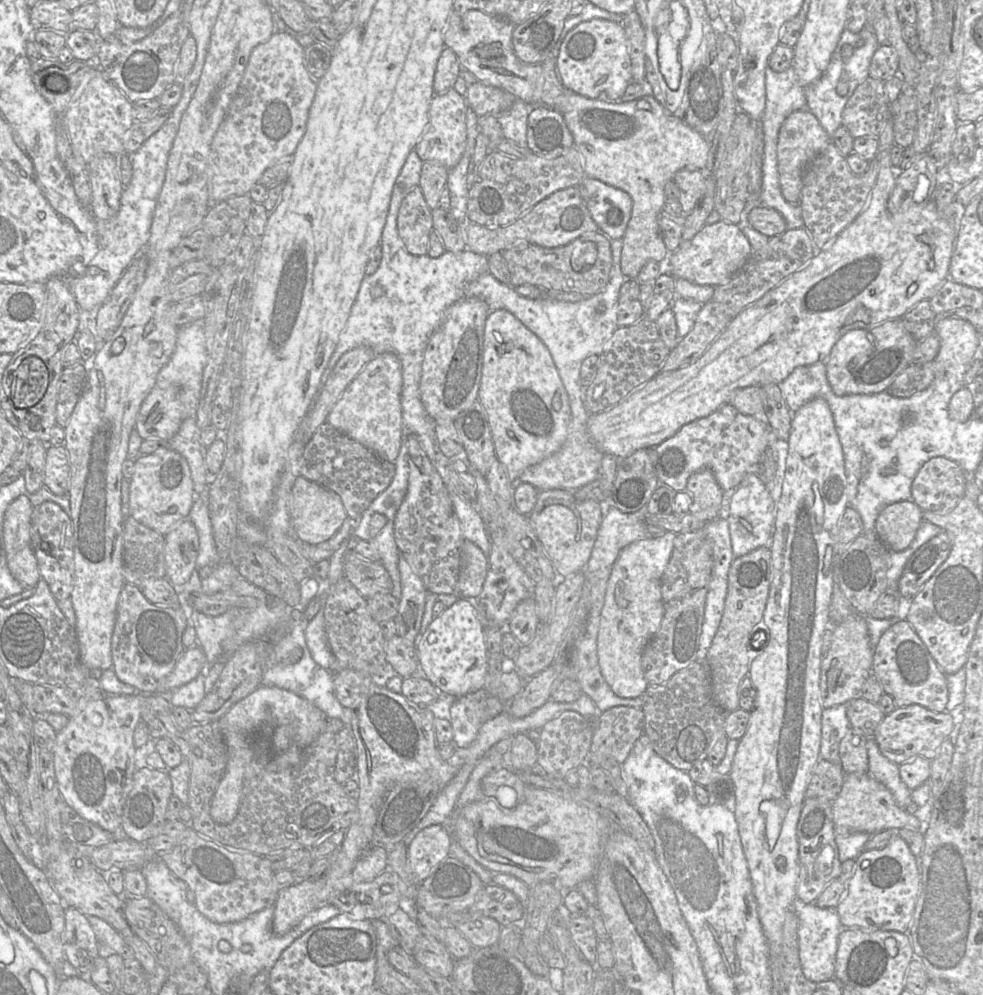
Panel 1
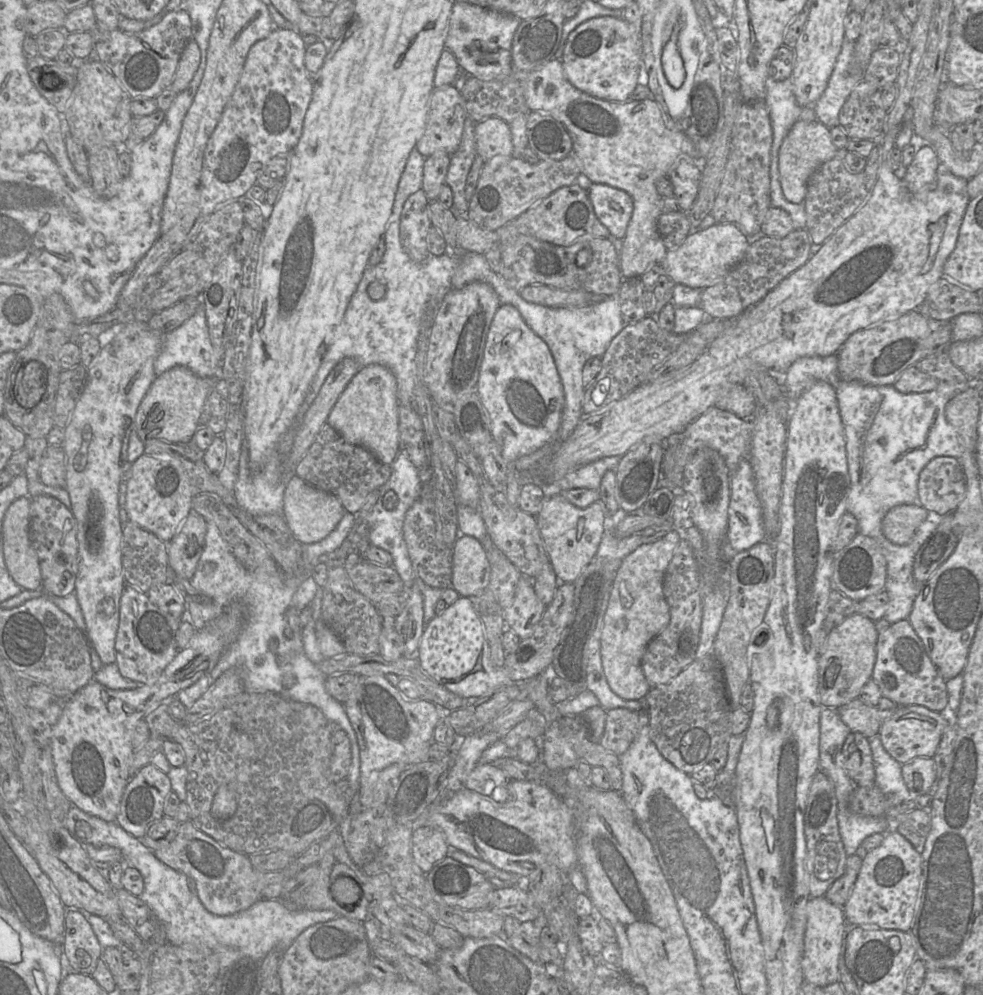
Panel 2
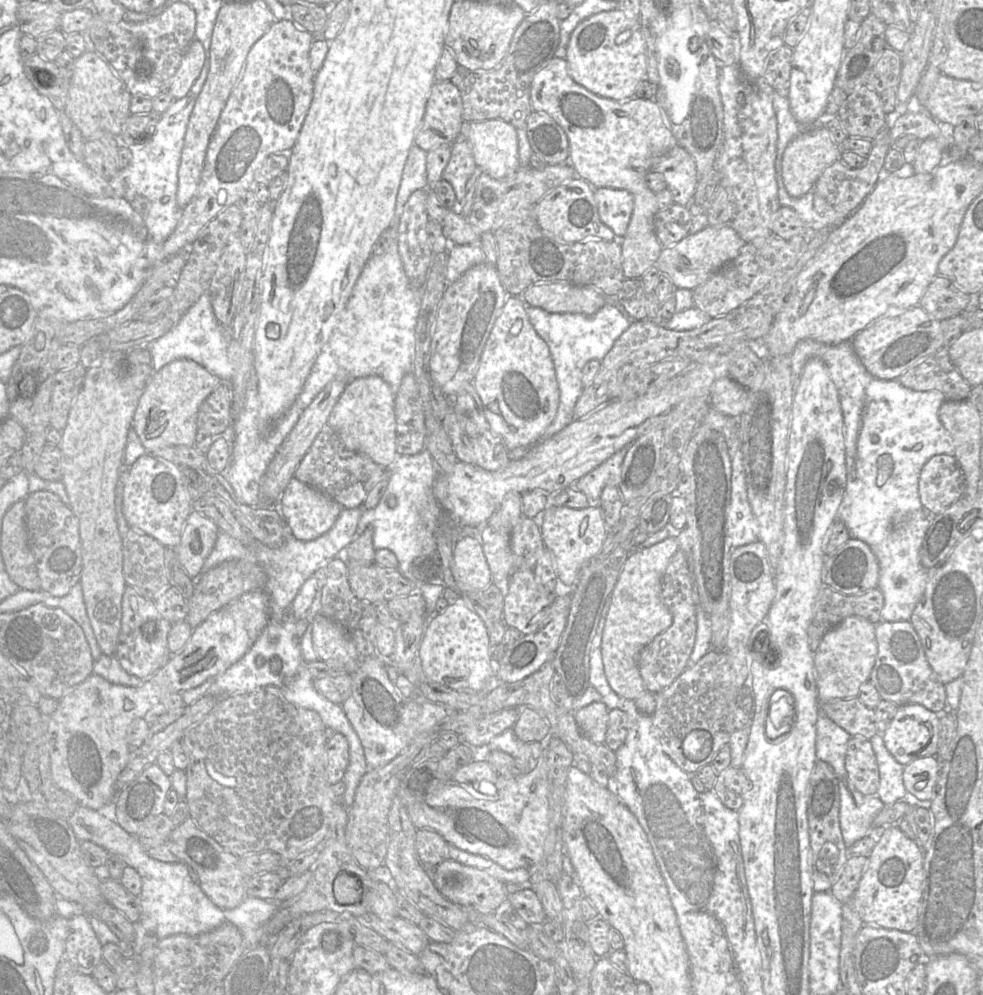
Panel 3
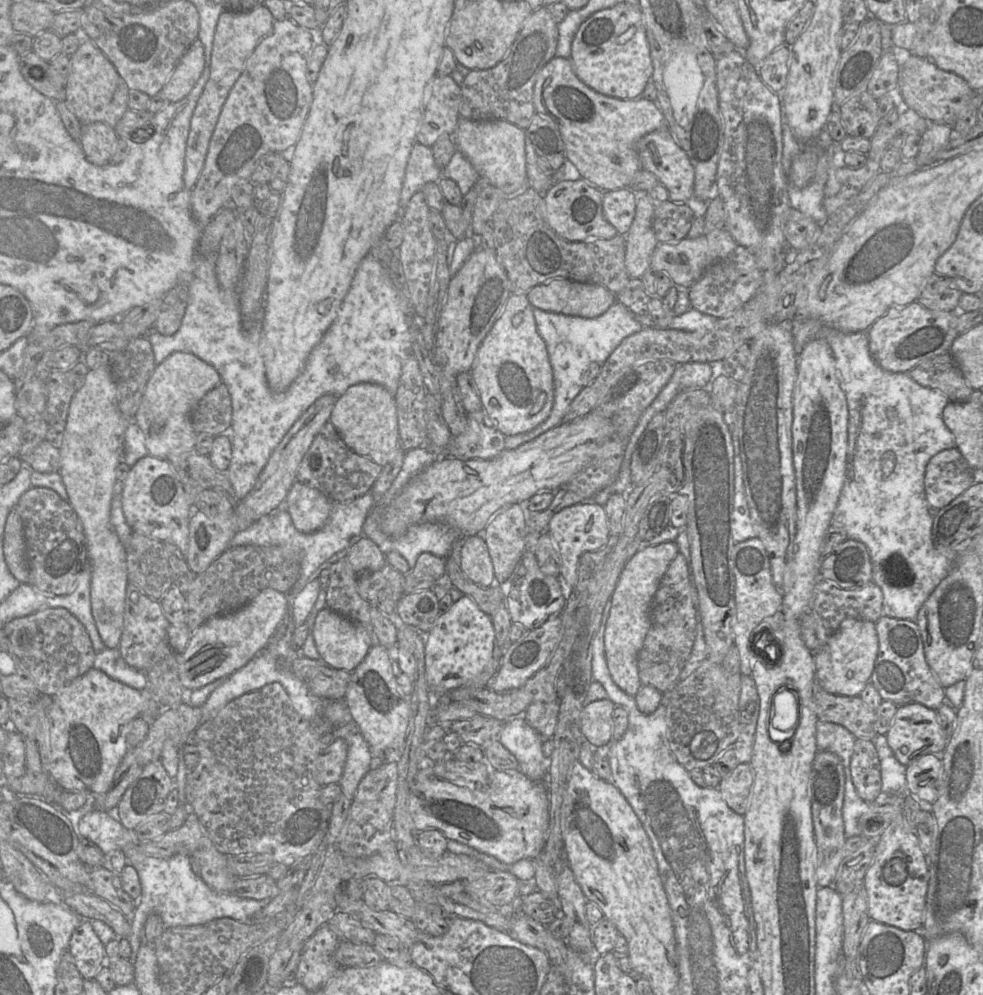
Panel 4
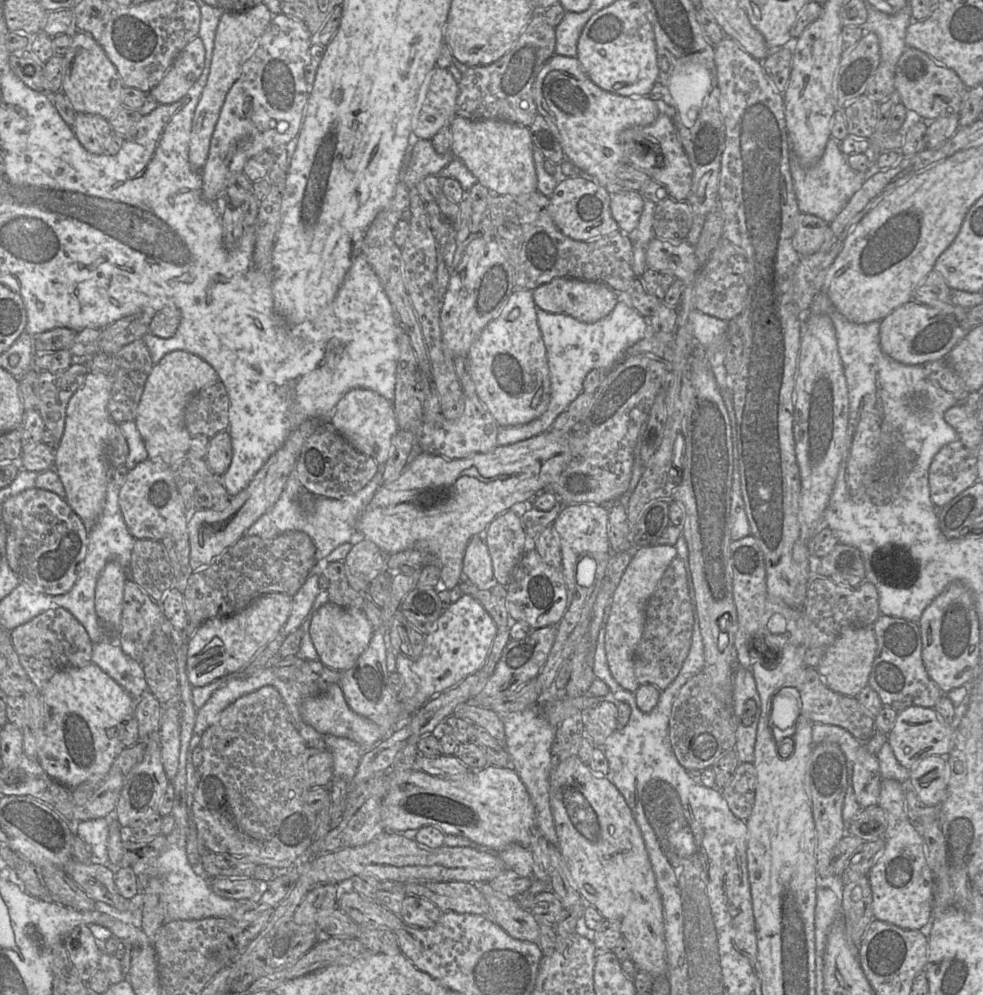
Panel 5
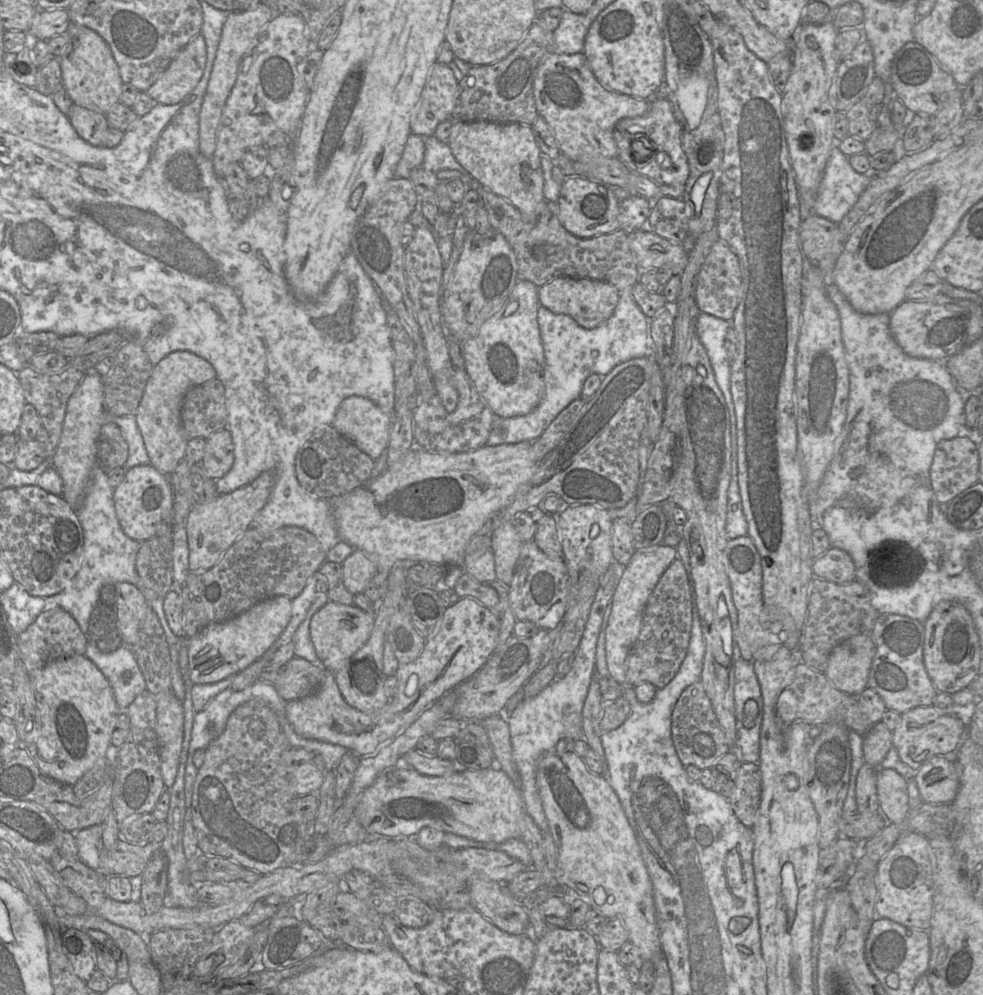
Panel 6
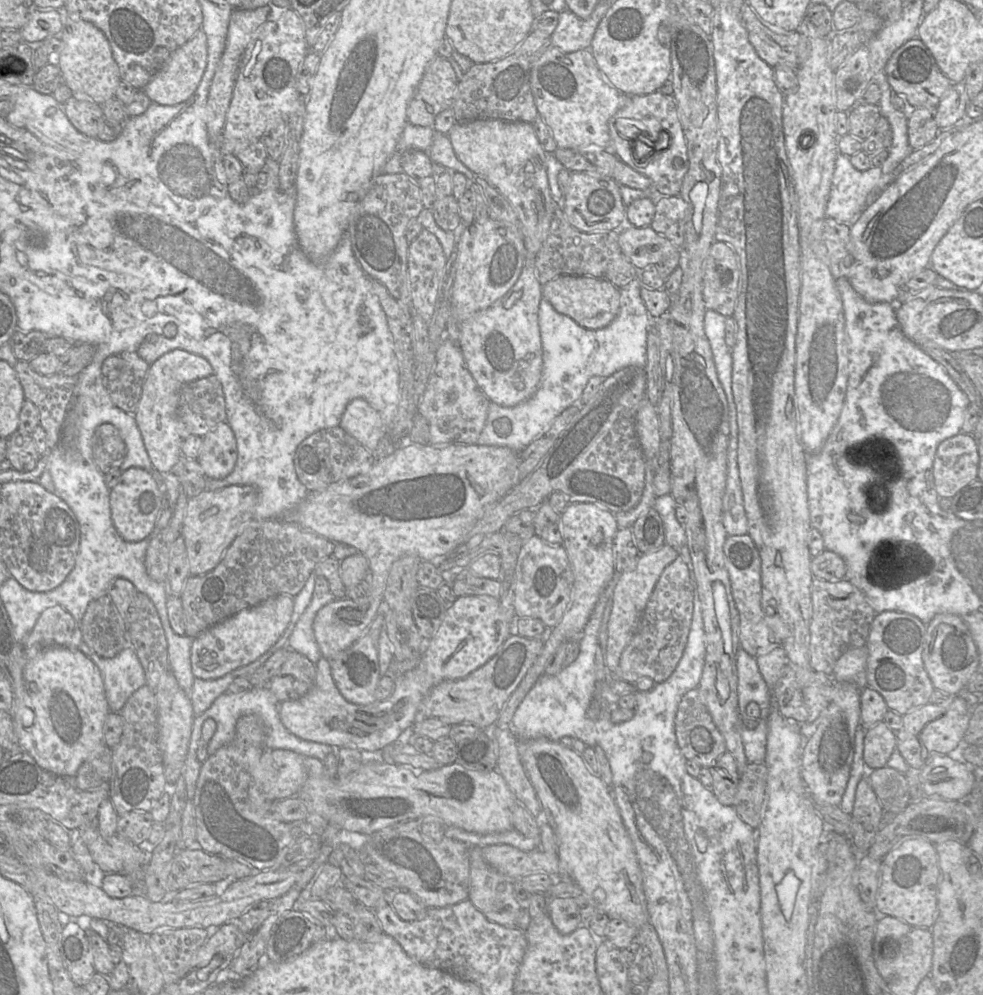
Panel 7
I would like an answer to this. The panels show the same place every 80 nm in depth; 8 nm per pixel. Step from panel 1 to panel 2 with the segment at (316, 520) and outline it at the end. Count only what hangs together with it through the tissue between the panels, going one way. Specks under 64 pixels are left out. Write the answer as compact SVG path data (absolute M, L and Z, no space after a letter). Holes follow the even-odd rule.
M295 474L286 486L283 502L282 516L301 544L315 543L327 537L345 514L345 509L335 495L308 484Z

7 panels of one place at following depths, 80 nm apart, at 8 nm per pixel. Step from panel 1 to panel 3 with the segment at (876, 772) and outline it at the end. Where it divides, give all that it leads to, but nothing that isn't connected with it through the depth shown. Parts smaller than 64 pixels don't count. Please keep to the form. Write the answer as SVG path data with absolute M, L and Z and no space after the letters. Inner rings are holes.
M881 733L869 739L877 760L879 769L879 787L876 795L884 803L891 805L905 798L915 798L905 788L903 783L904 766L888 751Z

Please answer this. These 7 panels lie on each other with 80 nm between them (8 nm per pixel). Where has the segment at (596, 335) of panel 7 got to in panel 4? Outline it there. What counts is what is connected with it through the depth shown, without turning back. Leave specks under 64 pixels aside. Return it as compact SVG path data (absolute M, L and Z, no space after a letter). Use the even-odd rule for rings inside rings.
M615 302L602 315L595 318L552 313L533 308L537 331L545 342L553 371L554 403L548 418L534 429L505 436L505 448L515 449L562 423L568 407L583 389L582 374L591 362L602 365L626 337L643 329L633 313L622 303Z

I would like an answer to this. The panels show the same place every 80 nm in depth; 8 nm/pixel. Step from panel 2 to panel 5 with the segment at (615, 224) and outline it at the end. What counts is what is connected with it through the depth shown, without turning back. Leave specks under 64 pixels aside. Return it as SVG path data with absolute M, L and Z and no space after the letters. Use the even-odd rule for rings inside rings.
M620 190L610 194L610 211L619 230L628 235L638 223L644 206L644 198L635 190Z

